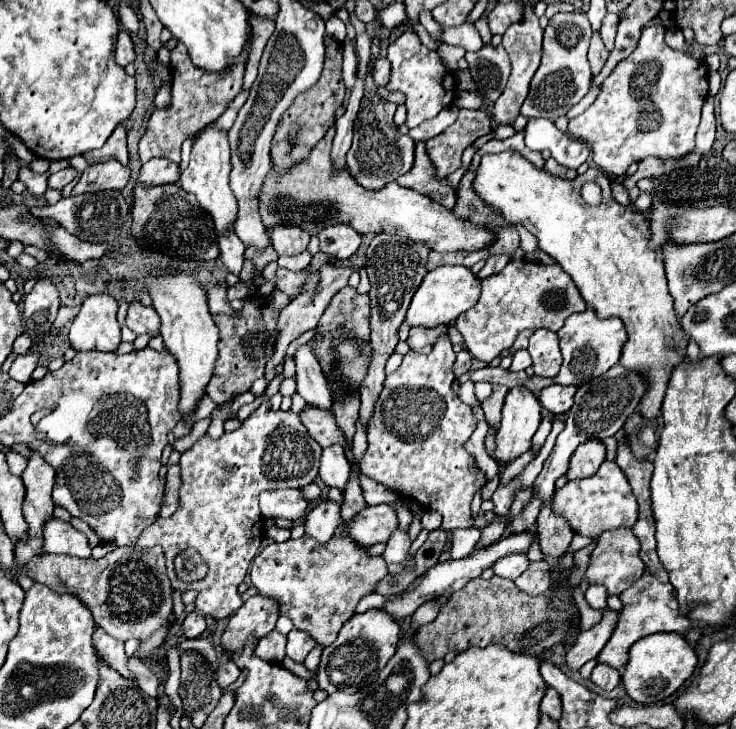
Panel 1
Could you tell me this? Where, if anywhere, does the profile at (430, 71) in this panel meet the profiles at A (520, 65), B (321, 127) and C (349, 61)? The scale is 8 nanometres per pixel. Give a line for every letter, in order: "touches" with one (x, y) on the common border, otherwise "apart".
A: apart
B: apart
C: apart

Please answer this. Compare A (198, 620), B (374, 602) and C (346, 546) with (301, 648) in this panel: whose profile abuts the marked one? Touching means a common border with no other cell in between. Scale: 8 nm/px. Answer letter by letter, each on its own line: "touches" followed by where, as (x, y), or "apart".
A: apart
B: apart
C: touches (307, 633)

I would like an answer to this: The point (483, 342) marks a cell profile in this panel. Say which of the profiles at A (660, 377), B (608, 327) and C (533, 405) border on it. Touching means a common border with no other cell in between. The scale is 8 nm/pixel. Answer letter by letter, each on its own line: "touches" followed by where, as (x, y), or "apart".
A: touches (574, 283)
B: touches (568, 316)
C: apart

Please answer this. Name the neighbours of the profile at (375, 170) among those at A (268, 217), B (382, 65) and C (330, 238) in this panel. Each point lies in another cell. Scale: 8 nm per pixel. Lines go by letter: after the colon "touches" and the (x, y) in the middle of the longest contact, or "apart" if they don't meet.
A: touches (365, 186)
B: touches (373, 80)
C: apart

